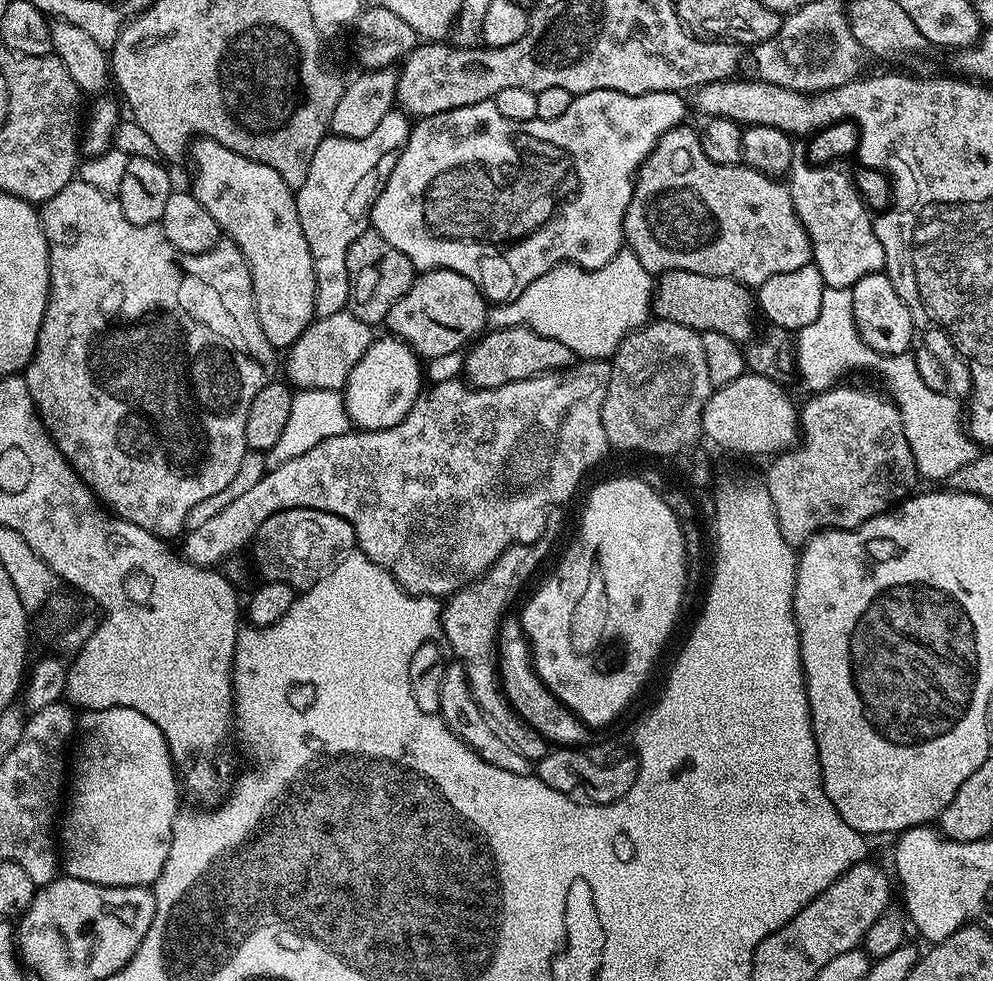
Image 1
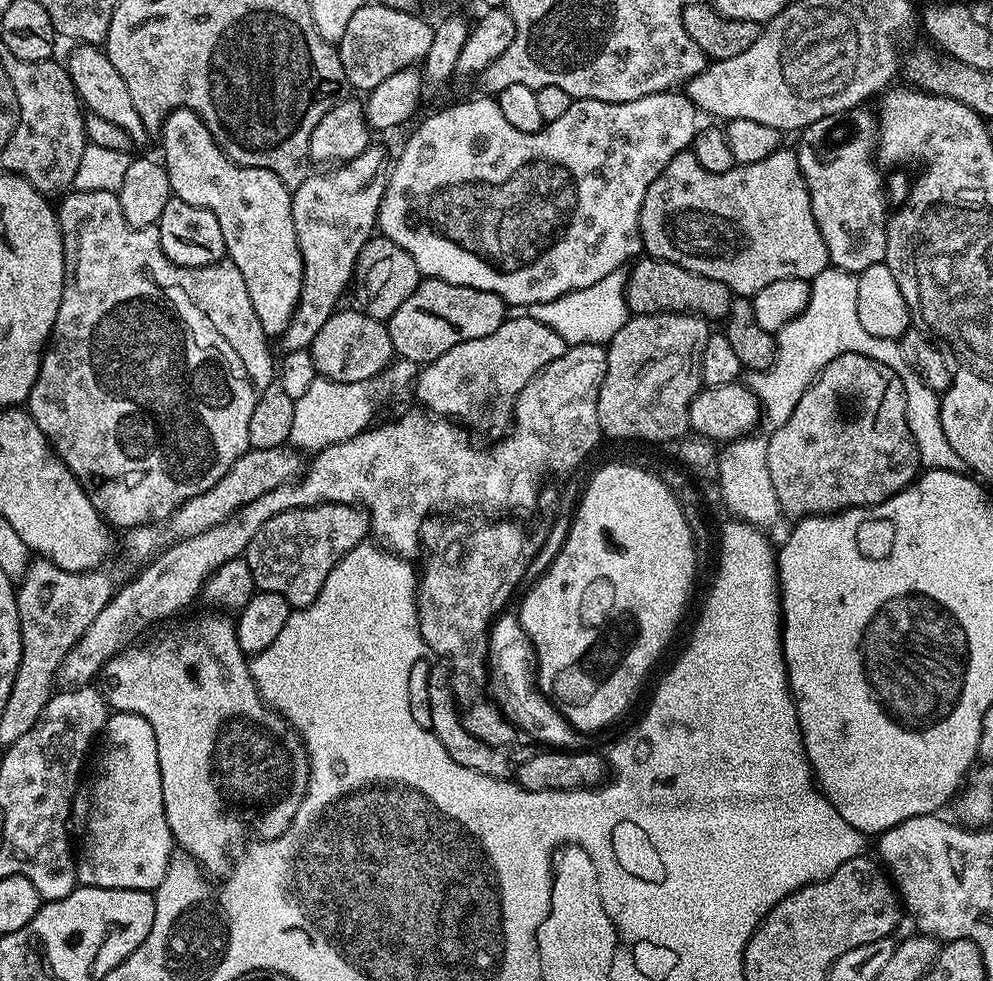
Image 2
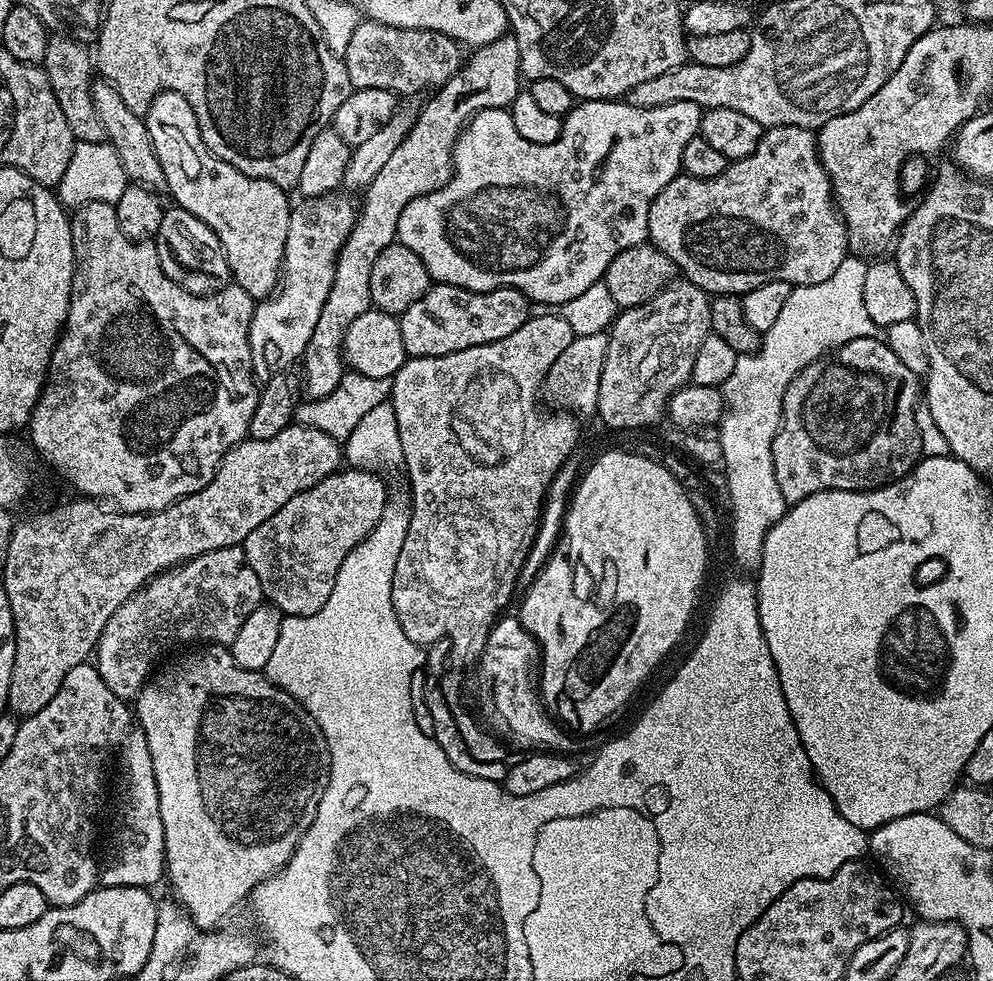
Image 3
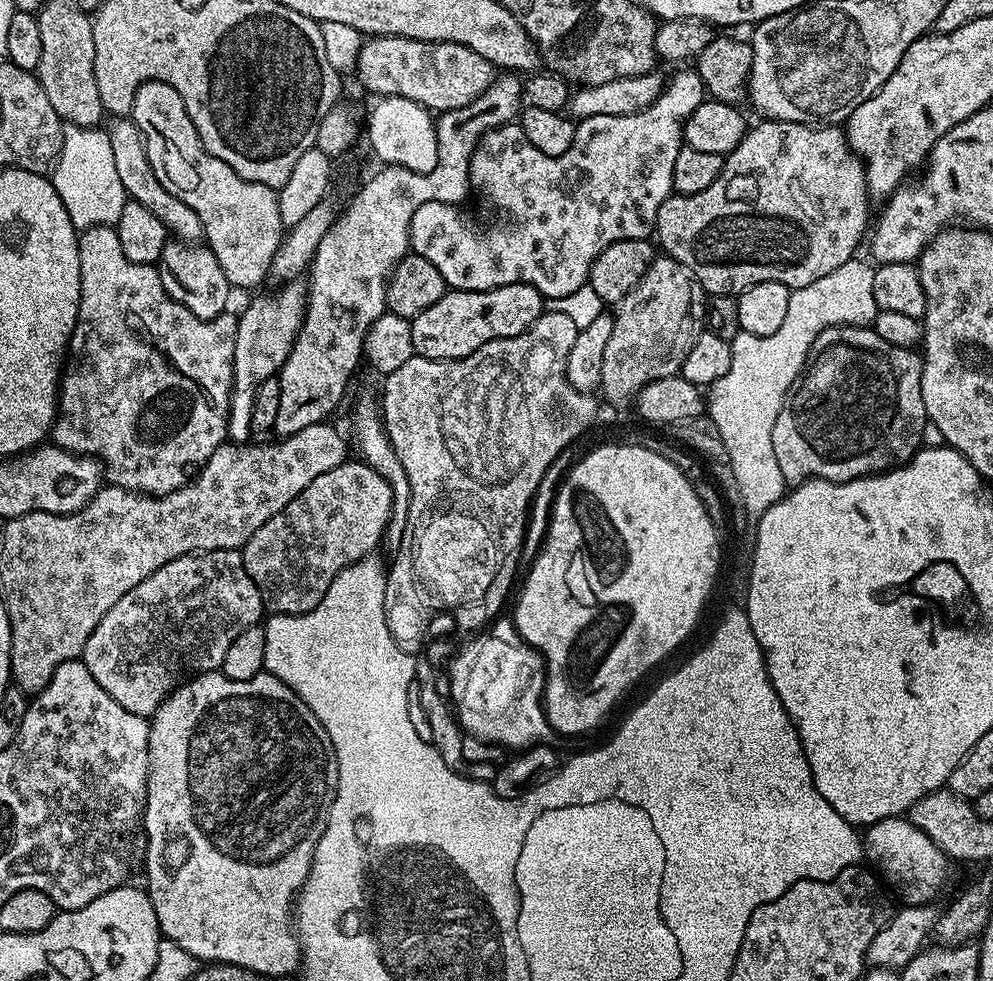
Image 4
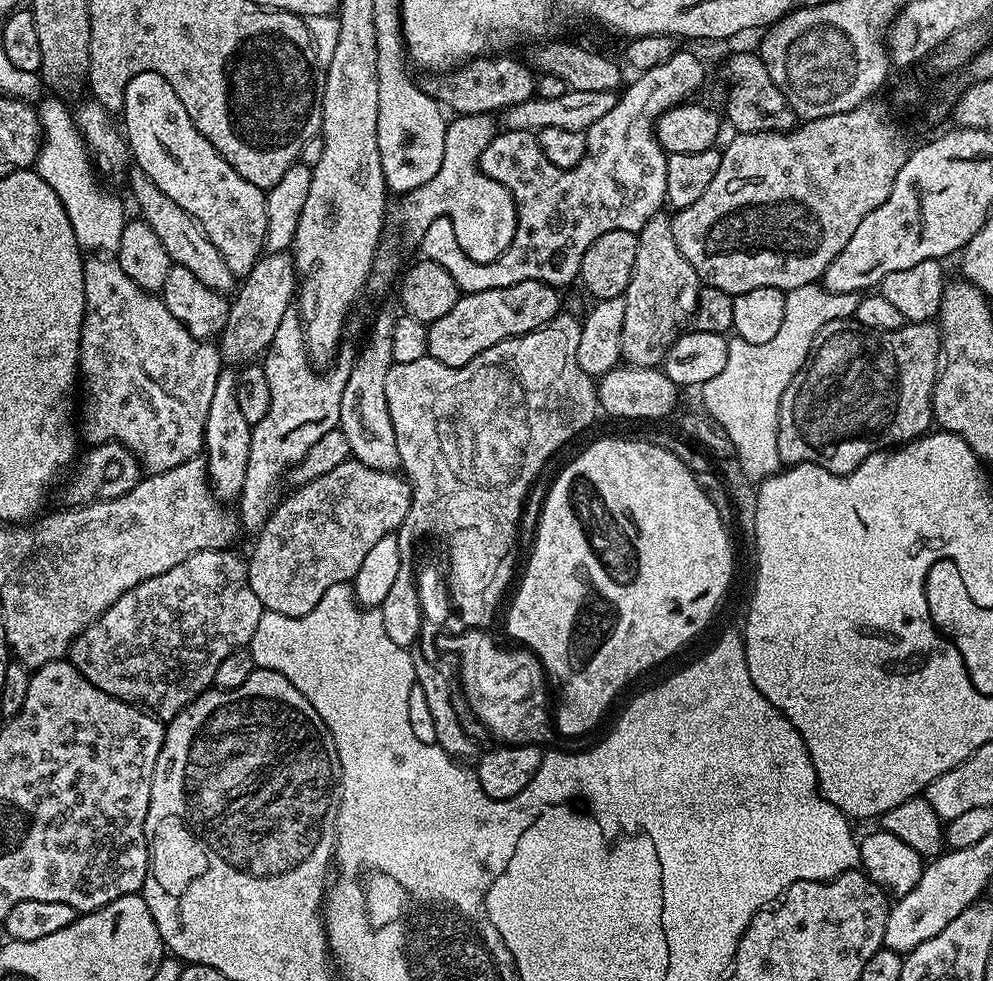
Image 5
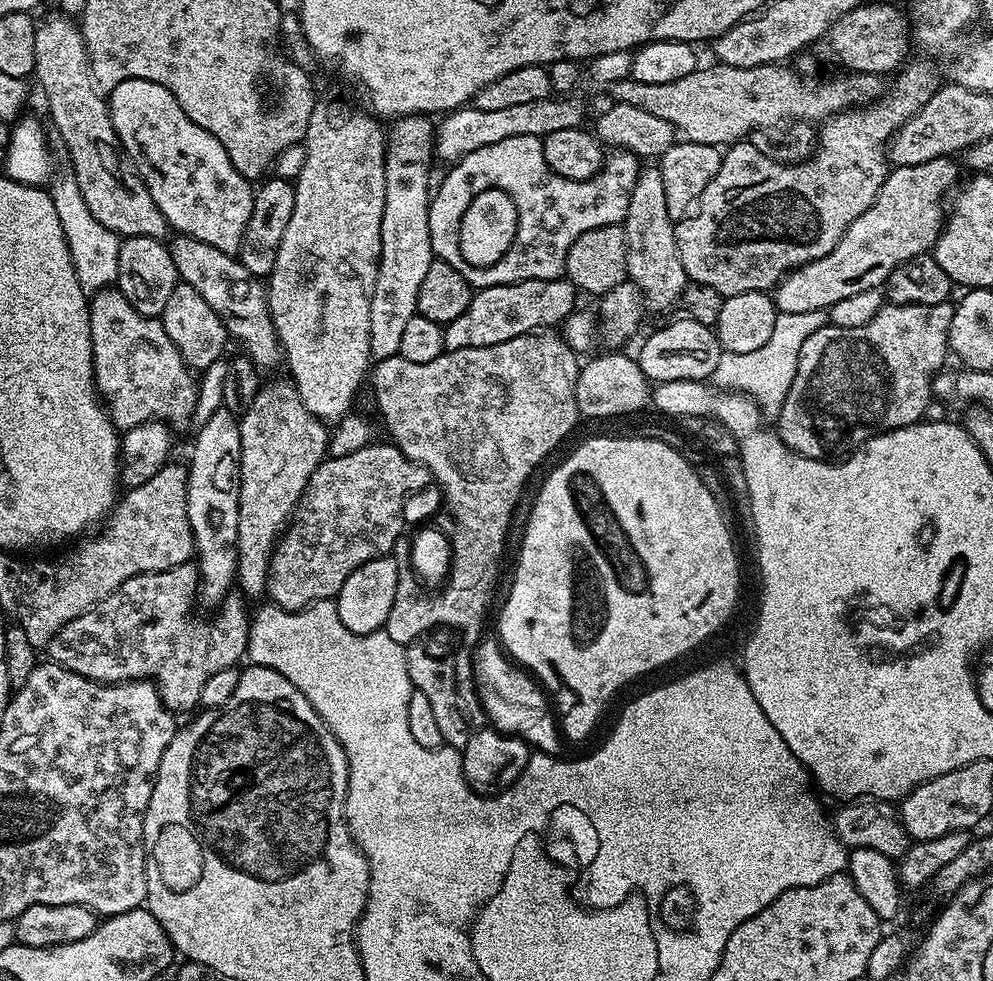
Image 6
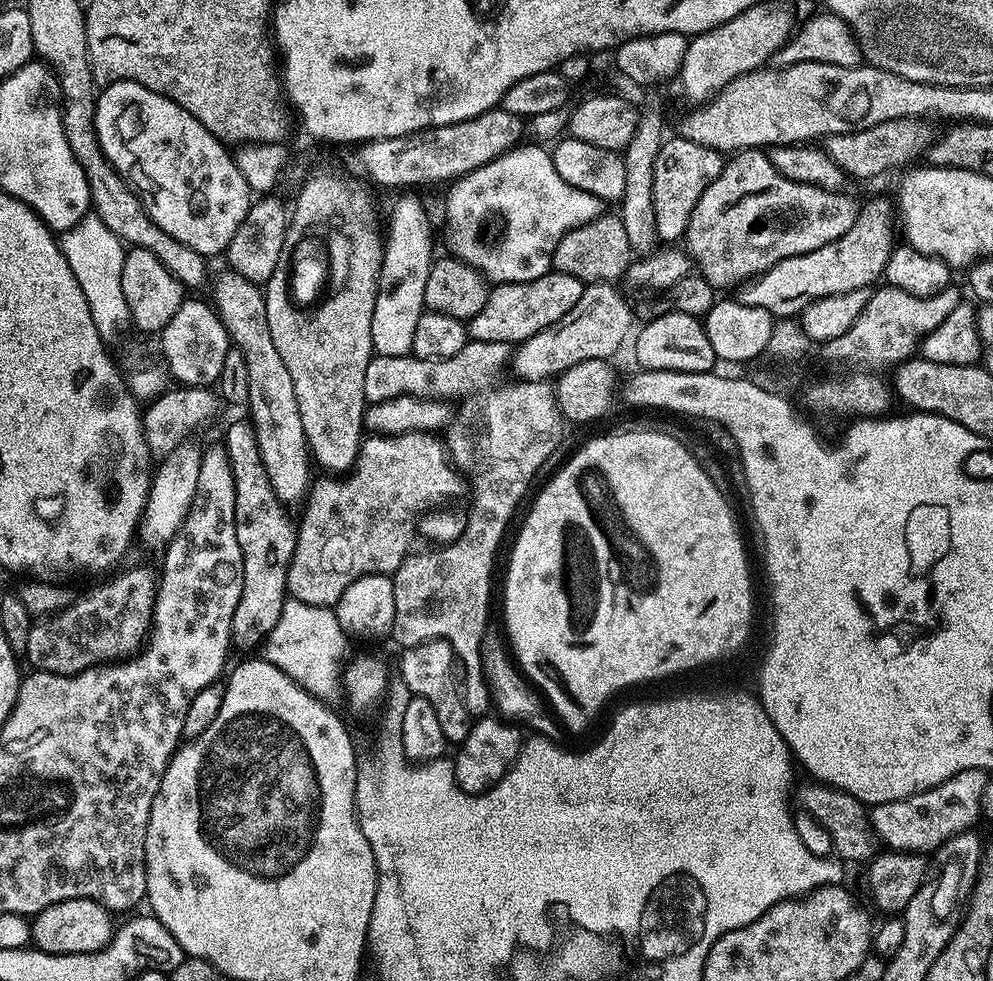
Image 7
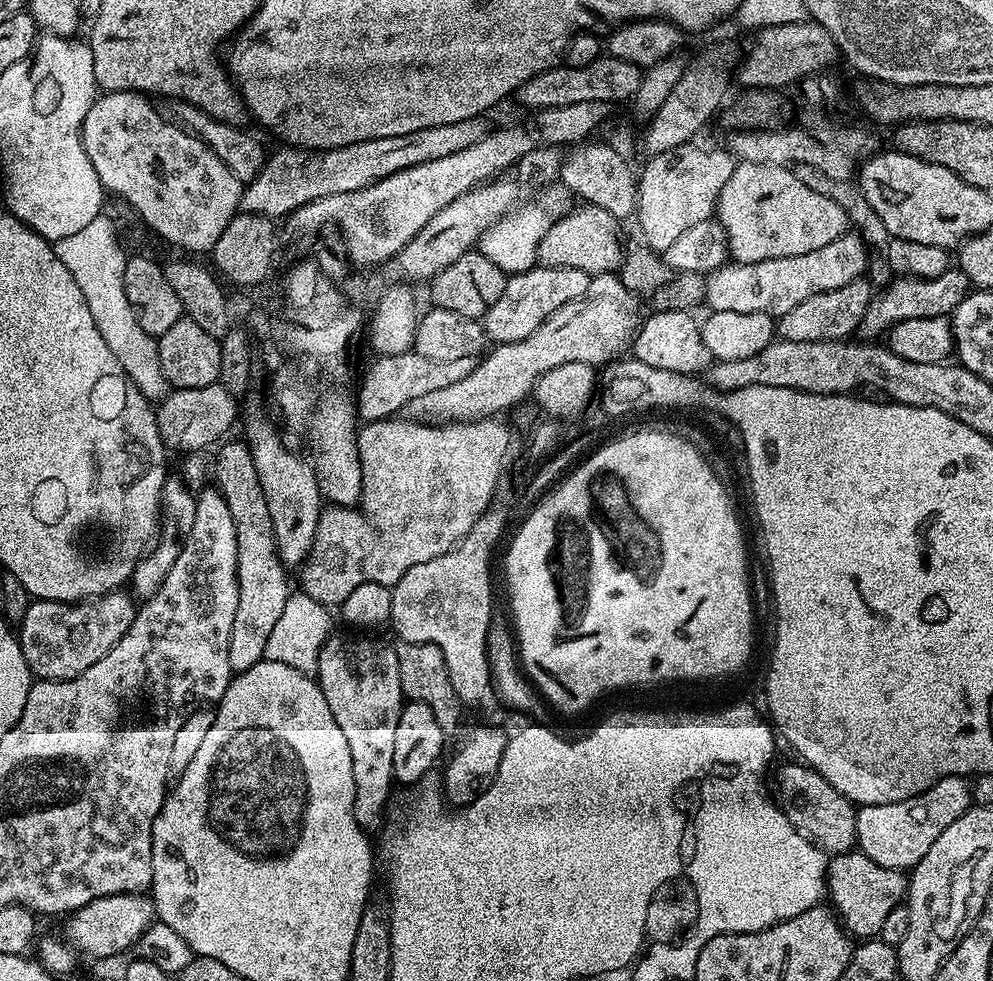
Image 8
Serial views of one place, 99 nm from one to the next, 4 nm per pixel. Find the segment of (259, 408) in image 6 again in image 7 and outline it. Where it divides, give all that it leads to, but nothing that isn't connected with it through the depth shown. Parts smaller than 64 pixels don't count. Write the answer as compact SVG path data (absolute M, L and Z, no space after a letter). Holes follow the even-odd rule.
M251 423L230 425L222 446L228 451L234 474L234 522L238 546L242 546L242 598L238 598L232 619L232 644L259 649L282 614L297 525L288 517L285 501L272 489Z

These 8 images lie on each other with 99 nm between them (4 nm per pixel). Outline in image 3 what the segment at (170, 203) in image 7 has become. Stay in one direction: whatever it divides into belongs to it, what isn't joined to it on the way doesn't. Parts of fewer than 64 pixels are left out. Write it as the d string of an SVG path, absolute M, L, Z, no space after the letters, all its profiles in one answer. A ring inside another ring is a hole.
M159 92L157 96L150 102L147 114L142 117L146 130L150 134L150 138L154 142L154 154L158 158L158 162L162 166L162 174L166 174L166 182L168 183L167 195L172 195L177 205L186 210L190 210L190 214L194 214L194 218L202 218L202 222L206 222L206 226L210 226L214 230L214 234L218 234L218 242L222 242L222 250L226 254L226 262L228 263L228 271L231 279L242 290L246 290L246 294L250 294L253 301L259 302L268 299L273 292L276 291L280 283L280 273L284 267L284 251L286 250L286 226L290 226L290 214L292 208L288 204L289 193L283 188L274 186L274 182L263 180L262 178L254 178L242 174L234 166L230 166L226 162L222 162L210 151L202 142L202 134L198 130L198 118L194 118L194 110L190 106L190 102L186 102L186 98L182 98L182 94L177 92Z

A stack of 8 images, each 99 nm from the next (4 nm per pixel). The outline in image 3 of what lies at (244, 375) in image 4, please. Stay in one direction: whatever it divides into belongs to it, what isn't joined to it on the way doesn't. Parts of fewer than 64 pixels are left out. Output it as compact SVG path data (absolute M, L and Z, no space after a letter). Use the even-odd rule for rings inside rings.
M341 194L313 196L305 199L304 204L295 205L290 214L290 226L286 226L286 250L284 251L284 267L280 273L280 283L275 292L266 300L259 301L252 309L252 321L248 327L250 342L250 358L252 374L257 381L269 380L272 376L287 373L292 363L303 357L310 337L314 335L314 326L322 314L322 306L326 306L326 298L330 298L330 290L334 286L334 270L336 259L350 234L356 221L357 201L347 200Z

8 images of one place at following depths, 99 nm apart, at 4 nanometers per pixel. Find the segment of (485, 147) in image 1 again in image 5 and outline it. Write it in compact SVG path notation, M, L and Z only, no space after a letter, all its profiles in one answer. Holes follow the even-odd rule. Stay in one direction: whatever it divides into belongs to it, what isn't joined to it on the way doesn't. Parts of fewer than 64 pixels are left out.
M678 50L666 62L658 62L658 66L650 66L650 70L639 73L632 85L629 83L617 99L614 110L598 118L594 126L586 133L586 154L582 162L573 168L559 168L542 154L540 141L530 132L501 131L492 141L480 159L480 169L491 180L502 182L516 203L516 229L514 242L494 262L479 264L474 262L458 246L458 238L454 238L454 226L447 216L439 216L426 230L420 239L419 247L424 248L423 259L438 262L450 278L460 287L461 293L494 290L502 286L514 286L518 282L537 280L543 284L551 284L553 288L563 289L563 284L575 281L580 275L582 254L590 250L590 242L594 238L602 238L602 234L610 234L610 230L630 230L640 233L642 226L650 222L666 204L666 162L668 153L656 141L656 122L663 112L668 112L677 104L685 103L695 88L704 84L704 64L692 52Z

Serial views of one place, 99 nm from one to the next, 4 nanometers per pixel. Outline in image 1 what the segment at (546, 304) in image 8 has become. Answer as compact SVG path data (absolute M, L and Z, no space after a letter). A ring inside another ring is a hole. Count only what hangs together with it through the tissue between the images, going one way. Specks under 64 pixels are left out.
M429 268L421 271L413 279L410 290L390 306L386 328L397 340L410 345L417 356L429 361L471 345L489 324L489 301L470 278L454 270Z

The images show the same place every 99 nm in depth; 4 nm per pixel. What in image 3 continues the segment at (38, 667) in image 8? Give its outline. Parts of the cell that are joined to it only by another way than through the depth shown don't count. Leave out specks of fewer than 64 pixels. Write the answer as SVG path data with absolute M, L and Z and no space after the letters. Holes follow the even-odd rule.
M237 546L235 548L215 548L214 550L210 550L206 554L202 554L201 556L196 556L193 560L185 560L182 564L177 564L174 568L169 568L168 571L160 573L158 576L152 577L151 580L148 581L147 584L144 585L143 588L140 589L139 592L136 592L129 600L123 604L122 606L118 606L118 610L114 610L114 614L110 618L110 622L106 622L106 626L102 630L102 634L98 638L98 642L96 643L94 649L94 663L96 665L96 669L98 670L98 674L102 674L102 682L106 682L106 686L110 686L110 690L114 690L114 694L118 694L118 698L122 698L125 702L132 702L135 701L136 695L144 689L144 685L148 683L150 677L153 675L154 669L157 667L156 659L159 658L160 655L163 654L167 648L172 648L175 644L180 644L183 640L204 640L200 642L207 642L209 645L212 646L230 646L234 642L234 634L238 634L238 629L242 627L242 622L246 622L246 618L256 607L262 603L264 600L264 591L262 590L262 586L258 582L258 574L254 574L254 570L250 570L250 566L246 562L246 558L244 557L244 549L243 547Z

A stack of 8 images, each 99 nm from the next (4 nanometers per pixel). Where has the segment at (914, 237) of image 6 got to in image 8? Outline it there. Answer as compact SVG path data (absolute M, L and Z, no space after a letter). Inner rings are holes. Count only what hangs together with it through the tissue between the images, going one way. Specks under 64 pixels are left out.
M845 234L834 242L822 246L819 250L810 250L810 254L798 254L790 258L770 258L762 262L726 262L721 268L707 273L702 284L702 300L713 312L732 310L734 314L762 314L767 312L773 318L784 316L798 302L806 302L814 294L822 294L826 290L838 290L838 286L846 286L850 282L861 279L868 270L867 245L856 234Z

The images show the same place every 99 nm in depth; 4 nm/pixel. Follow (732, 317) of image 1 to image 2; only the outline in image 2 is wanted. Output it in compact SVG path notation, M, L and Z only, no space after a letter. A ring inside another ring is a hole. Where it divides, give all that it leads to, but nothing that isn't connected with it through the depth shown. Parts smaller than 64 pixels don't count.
M640 258L631 265L631 268L632 272L627 273L628 285L624 287L624 296L628 299L628 311L632 316L646 316L650 312L691 312L697 316L703 316L709 322L727 317L734 294L722 282L714 282L714 278L694 274L682 266L671 264L665 260Z

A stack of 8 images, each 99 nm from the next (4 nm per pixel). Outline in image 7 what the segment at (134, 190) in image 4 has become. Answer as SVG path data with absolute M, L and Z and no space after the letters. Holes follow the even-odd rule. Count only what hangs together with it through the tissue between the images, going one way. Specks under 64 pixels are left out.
M224 270L214 280L211 281L211 303L224 323L229 341L235 348L242 350L246 358L246 371L250 378L246 408L247 411L252 411L250 423L256 435L264 469L280 500L299 501L310 487L308 439L302 430L302 414L298 414L298 398L294 398L294 382L290 382L290 374L274 346L274 338L270 338L270 322L266 322L266 302L261 285L250 282L242 278L242 274L231 270Z

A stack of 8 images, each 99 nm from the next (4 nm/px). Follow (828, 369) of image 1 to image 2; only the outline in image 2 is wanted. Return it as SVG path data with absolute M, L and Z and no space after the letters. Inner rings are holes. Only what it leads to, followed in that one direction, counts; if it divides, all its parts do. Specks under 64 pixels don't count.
M828 267L822 270L810 282L812 293L808 299L806 310L798 314L782 330L775 333L776 361L765 372L748 372L746 383L748 389L760 399L762 420L769 429L780 428L794 414L794 406L798 406L798 398L816 380L821 372L834 358L847 352L862 354L866 358L874 358L874 362L882 362L890 366L902 378L902 386L906 390L906 422L910 426L910 434L918 446L920 463L925 469L961 467L958 454L946 442L946 434L940 421L940 396L931 392L917 374L915 367L904 355L900 340L877 338L862 326L858 319L858 282L851 272L843 272L840 268Z

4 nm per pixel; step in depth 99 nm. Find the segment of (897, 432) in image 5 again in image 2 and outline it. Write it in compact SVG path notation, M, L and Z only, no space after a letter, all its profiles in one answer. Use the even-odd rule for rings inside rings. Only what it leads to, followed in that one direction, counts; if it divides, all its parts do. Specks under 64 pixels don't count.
M853 352L834 358L816 375L815 382L798 398L794 414L780 428L771 429L767 441L770 482L774 482L774 494L778 494L780 511L785 517L827 516L845 508L881 504L908 487L922 468L918 446L906 422L902 378L890 366Z

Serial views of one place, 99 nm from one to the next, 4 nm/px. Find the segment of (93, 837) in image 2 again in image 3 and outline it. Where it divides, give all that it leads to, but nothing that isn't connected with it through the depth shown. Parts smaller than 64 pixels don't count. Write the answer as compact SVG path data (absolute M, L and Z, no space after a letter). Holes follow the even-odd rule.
M139 730L129 731L123 752L124 760L128 763L128 817L121 822L116 832L116 860L110 861L105 868L103 865L98 880L105 888L151 889L152 884L162 880L166 869L158 786L154 782L154 766L150 758L150 746L146 746L146 734Z

